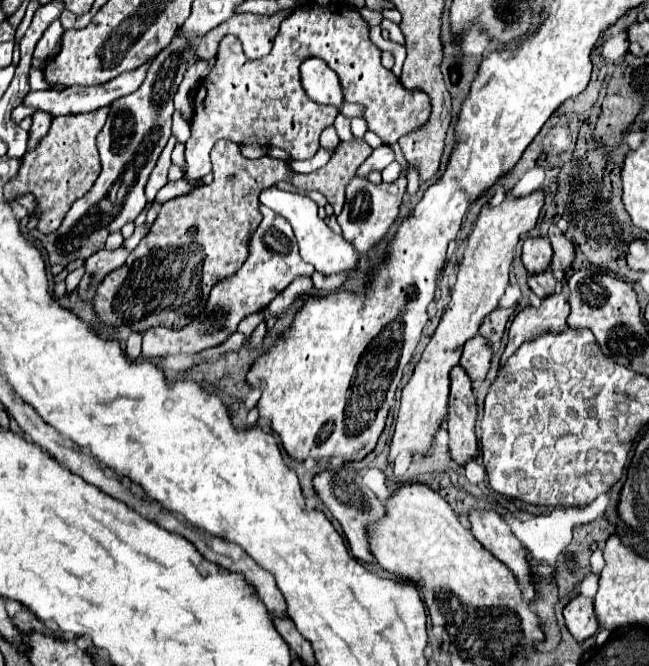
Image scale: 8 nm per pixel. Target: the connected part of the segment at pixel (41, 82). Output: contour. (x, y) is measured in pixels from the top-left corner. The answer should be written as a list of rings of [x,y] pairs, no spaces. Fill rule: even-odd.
[[[31,69],[31,91],[39,91],[39,89],[55,89],[55,91],[63,91],[65,87],[63,85],[51,85],[47,83],[47,79],[43,77],[43,71],[37,71],[37,69]]]

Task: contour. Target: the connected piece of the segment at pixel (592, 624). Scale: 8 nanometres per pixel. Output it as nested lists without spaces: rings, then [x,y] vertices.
[[[583,595],[573,597],[563,607],[563,617],[565,617],[565,625],[567,625],[569,633],[577,641],[589,639],[599,629],[599,623],[597,623],[597,617],[593,611],[593,599],[583,597]]]

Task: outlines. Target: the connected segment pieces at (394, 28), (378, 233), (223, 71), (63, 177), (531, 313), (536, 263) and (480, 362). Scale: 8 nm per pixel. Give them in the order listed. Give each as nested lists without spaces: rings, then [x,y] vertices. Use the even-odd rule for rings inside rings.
[[[385,19],[385,21],[381,23],[381,29],[387,29],[387,31],[389,31],[389,35],[391,35],[391,39],[393,39],[395,43],[405,45],[405,37],[399,25],[395,25],[395,23],[391,23],[391,21],[387,21],[387,19]]]
[[[353,177],[351,183],[347,185],[347,193],[345,193],[345,207],[339,213],[337,221],[343,229],[343,237],[353,243],[353,247],[359,253],[367,253],[377,241],[381,241],[385,237],[385,233],[389,231],[389,227],[393,225],[393,221],[399,215],[399,205],[401,199],[405,195],[405,187],[407,187],[407,179],[399,177],[393,183],[371,183],[367,177]]]
[[[307,1],[301,9],[295,9],[291,17],[287,17],[277,33],[277,39],[273,43],[273,49],[267,57],[261,59],[247,59],[241,41],[233,35],[227,35],[217,53],[217,63],[211,69],[211,73],[205,77],[201,87],[195,93],[193,107],[193,125],[191,125],[191,139],[185,143],[185,171],[189,179],[201,179],[207,173],[211,173],[211,161],[209,161],[209,151],[215,141],[219,139],[231,139],[237,145],[251,145],[251,143],[261,143],[267,147],[281,147],[285,149],[291,159],[311,159],[319,151],[319,135],[323,129],[333,125],[338,110],[331,105],[319,105],[307,97],[307,93],[301,87],[299,79],[299,63],[307,57],[321,57],[327,65],[345,65],[345,73],[349,71],[349,65],[359,65],[359,75],[365,91],[365,99],[369,101],[369,107],[365,107],[365,119],[369,111],[369,131],[377,133],[383,143],[393,145],[397,143],[399,137],[403,137],[407,131],[413,131],[415,127],[421,127],[427,121],[427,115],[431,113],[431,103],[423,91],[407,91],[401,81],[393,75],[393,71],[385,69],[381,65],[381,49],[371,41],[369,37],[369,23],[361,17],[361,13],[347,5],[347,3],[337,3],[331,1],[329,5],[319,5],[315,1]]]
[[[107,107],[95,109],[81,115],[55,117],[49,133],[39,141],[33,151],[27,151],[21,159],[21,167],[15,177],[5,183],[5,201],[13,201],[15,195],[33,193],[39,201],[37,213],[41,213],[37,229],[41,233],[55,231],[71,205],[83,197],[95,183],[99,175],[99,153],[95,147],[95,137],[107,119]]]
[[[559,289],[545,299],[541,299],[539,307],[527,305],[521,311],[517,311],[511,329],[509,329],[509,343],[505,347],[505,353],[501,357],[501,363],[513,355],[519,345],[529,339],[531,335],[537,335],[539,331],[563,331],[567,327],[567,315],[569,315],[569,297],[565,289]]]
[[[527,237],[523,243],[523,263],[529,273],[547,271],[553,257],[553,249],[547,237]]]
[[[475,335],[473,339],[469,339],[463,347],[459,365],[467,371],[471,381],[477,381],[477,379],[483,381],[491,365],[491,345],[487,343],[487,339],[483,339],[481,335]]]

